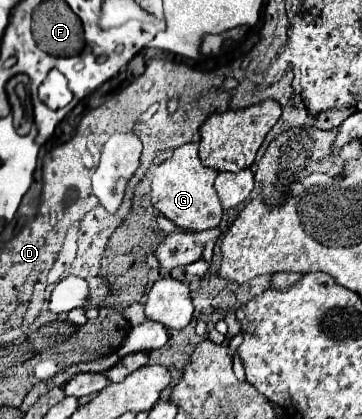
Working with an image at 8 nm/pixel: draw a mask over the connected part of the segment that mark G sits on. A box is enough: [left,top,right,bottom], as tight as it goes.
[152,143,222,231]

